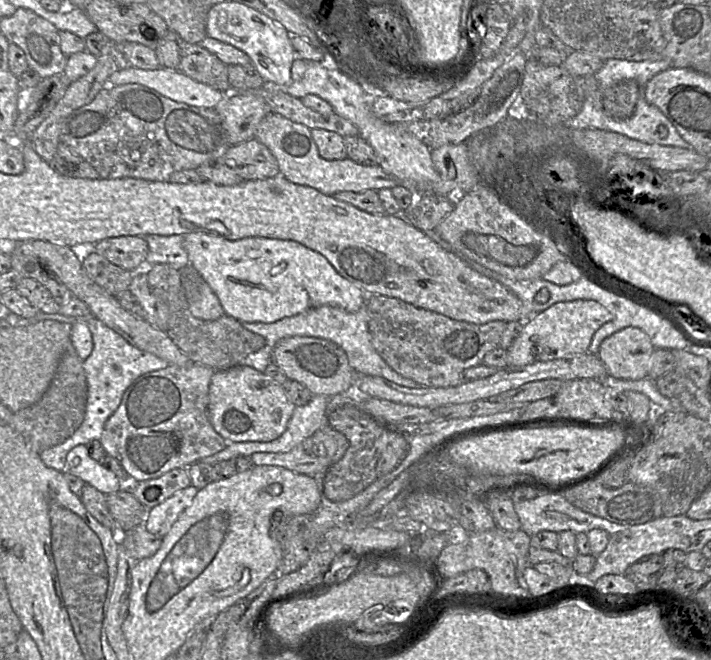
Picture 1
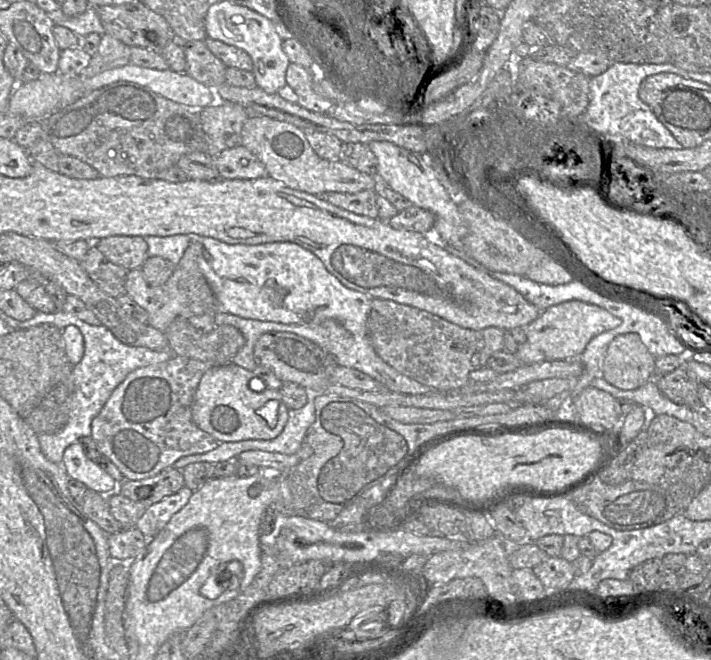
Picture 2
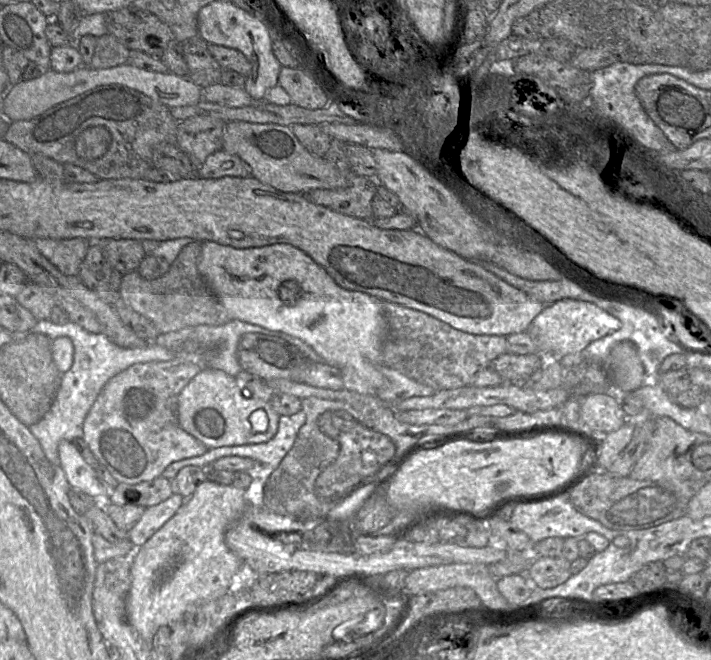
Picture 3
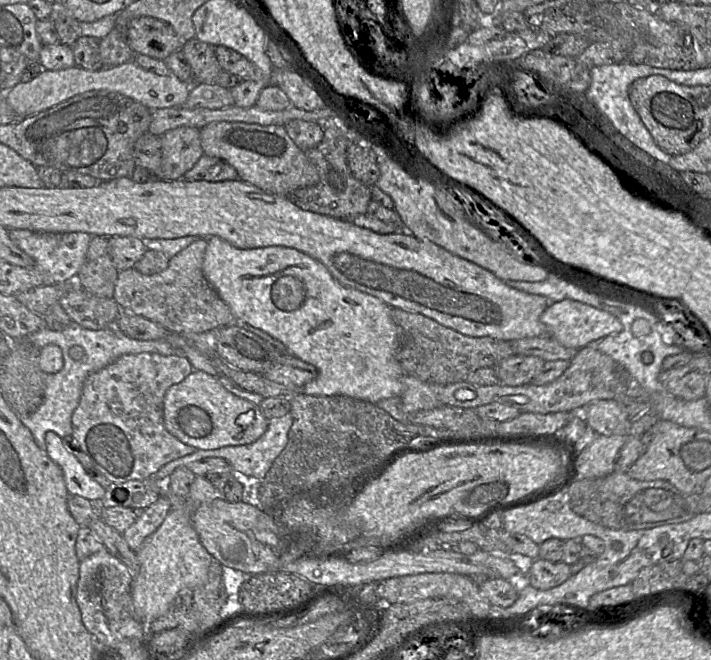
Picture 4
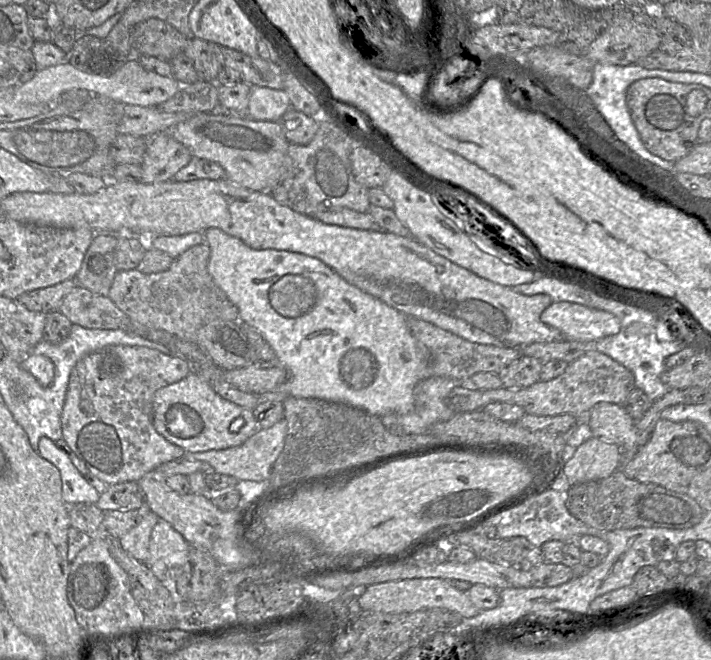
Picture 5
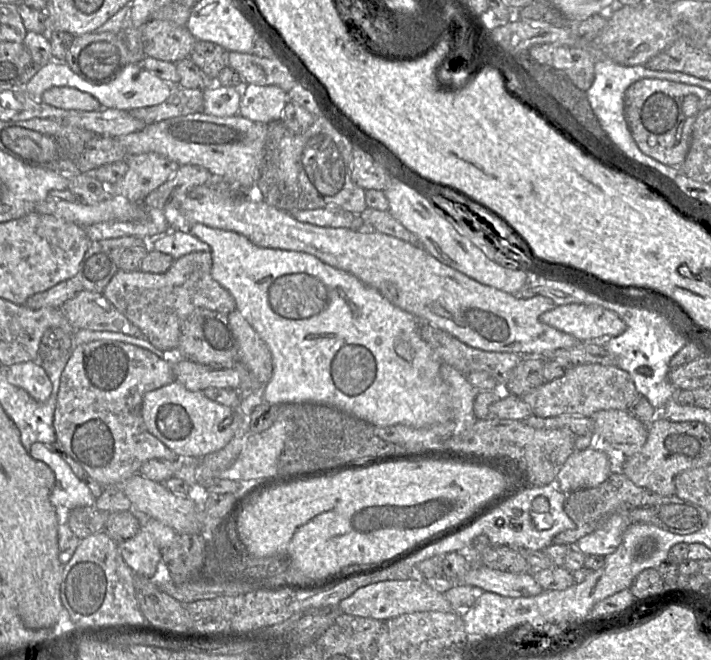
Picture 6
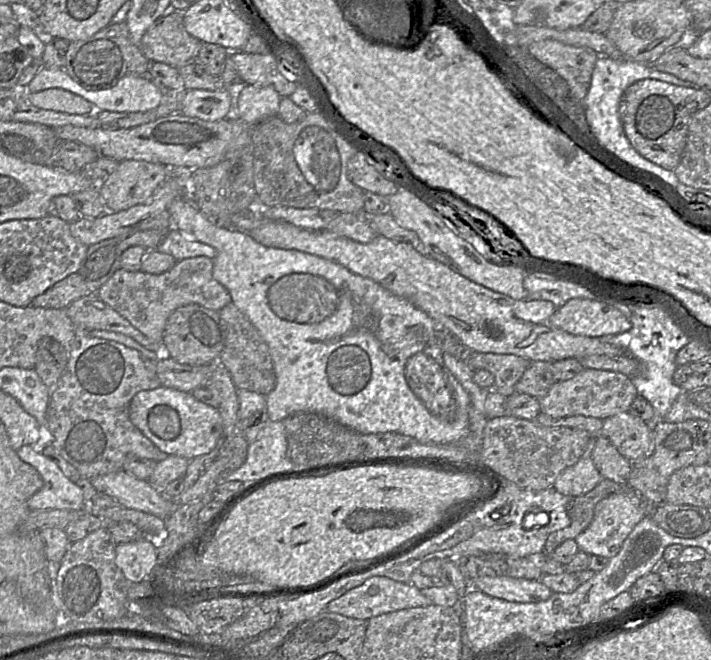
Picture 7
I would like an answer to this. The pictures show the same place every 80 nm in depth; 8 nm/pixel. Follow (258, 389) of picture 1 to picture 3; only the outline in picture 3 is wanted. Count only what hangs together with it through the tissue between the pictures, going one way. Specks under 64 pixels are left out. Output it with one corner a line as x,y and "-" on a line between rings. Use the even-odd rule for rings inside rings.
204,368
181,391
177,414
180,426
208,449
268,442
277,433
280,419
280,415
272,408
269,401
245,397
235,376
213,368

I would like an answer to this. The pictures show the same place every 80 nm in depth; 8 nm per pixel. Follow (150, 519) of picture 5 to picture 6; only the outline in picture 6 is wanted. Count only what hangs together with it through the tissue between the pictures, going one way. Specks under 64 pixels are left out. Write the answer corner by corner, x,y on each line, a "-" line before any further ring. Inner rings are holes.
142,528
134,537
118,543
118,550
135,576
150,579
161,560
161,549
153,536

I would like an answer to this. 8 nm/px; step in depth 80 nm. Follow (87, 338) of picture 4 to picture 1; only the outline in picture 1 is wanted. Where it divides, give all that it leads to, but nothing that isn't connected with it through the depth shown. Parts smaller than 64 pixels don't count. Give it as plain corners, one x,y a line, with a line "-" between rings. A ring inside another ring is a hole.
38,312
31,318
23,318
10,313
6,317
5,322
13,327
25,327
43,320
54,320
68,325
83,322
89,327
93,338
93,350
90,356
83,362
83,368
88,384
87,419
84,420
80,428
65,442
48,448
40,454
41,460
47,467
60,472
65,472
66,457
69,451
78,445
86,445
91,441
100,440
106,422
118,409
127,388
140,376
155,370
166,368
170,363
150,352
133,346
120,334
109,328
94,316
71,317
60,313
47,314

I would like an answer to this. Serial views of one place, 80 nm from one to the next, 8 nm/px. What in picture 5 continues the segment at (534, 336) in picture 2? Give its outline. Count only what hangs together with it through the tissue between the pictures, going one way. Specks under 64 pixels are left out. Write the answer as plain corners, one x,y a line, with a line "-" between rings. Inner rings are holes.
568,301
552,302
540,320
558,329
564,339
580,342
597,342
621,329
614,314

